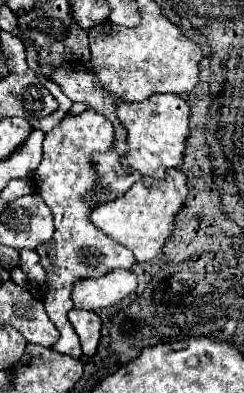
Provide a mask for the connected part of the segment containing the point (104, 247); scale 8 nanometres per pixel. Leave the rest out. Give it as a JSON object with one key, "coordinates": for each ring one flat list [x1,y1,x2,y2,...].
{"coordinates":[[87,109,81,115,65,117,53,131,45,135,43,161,33,175,35,193,43,197,55,219,53,239,37,247,49,283,49,291,45,293,43,303,49,313,49,319,55,323,55,327,61,333,61,339,53,345,53,349,59,353,67,353,71,357,83,355,79,337,71,327,71,323,67,321,67,313,73,309,73,301,71,301,73,283,79,281,81,277,101,277,111,269,131,269,131,265,135,263,135,257,127,247,113,243,103,231,99,231,89,223,89,211,93,209,93,205,81,201,85,195,91,193,95,183,95,173,89,167,91,153,107,151,111,143,113,143,113,125,101,113]]}

